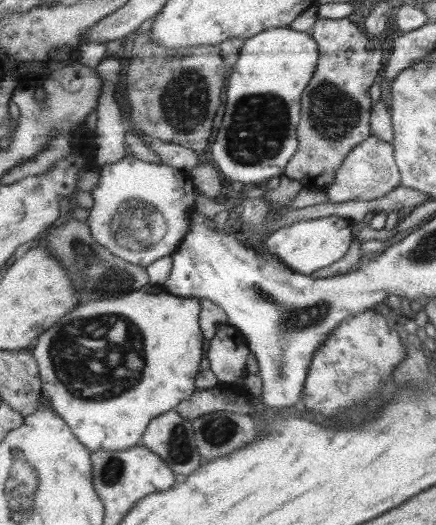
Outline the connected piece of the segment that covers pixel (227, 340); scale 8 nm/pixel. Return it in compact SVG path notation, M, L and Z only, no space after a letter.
M221 324L209 341L209 369L217 376L219 383L235 385L243 377L249 352L242 333L229 324Z

